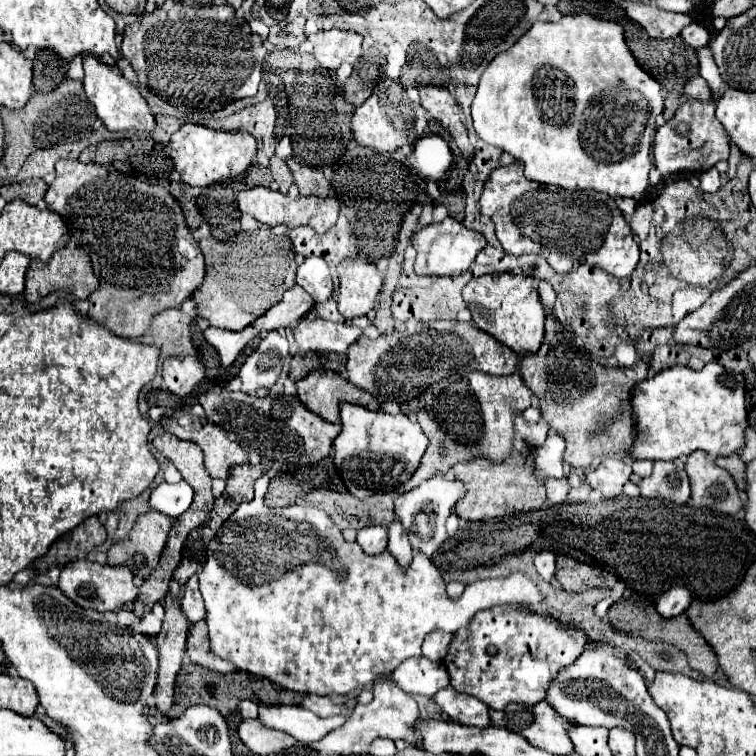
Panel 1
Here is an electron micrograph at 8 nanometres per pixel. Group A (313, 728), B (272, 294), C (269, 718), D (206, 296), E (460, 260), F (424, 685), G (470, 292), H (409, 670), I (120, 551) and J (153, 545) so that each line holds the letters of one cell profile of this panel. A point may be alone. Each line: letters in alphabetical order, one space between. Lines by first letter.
A C
B D
E
F H
G
I J

